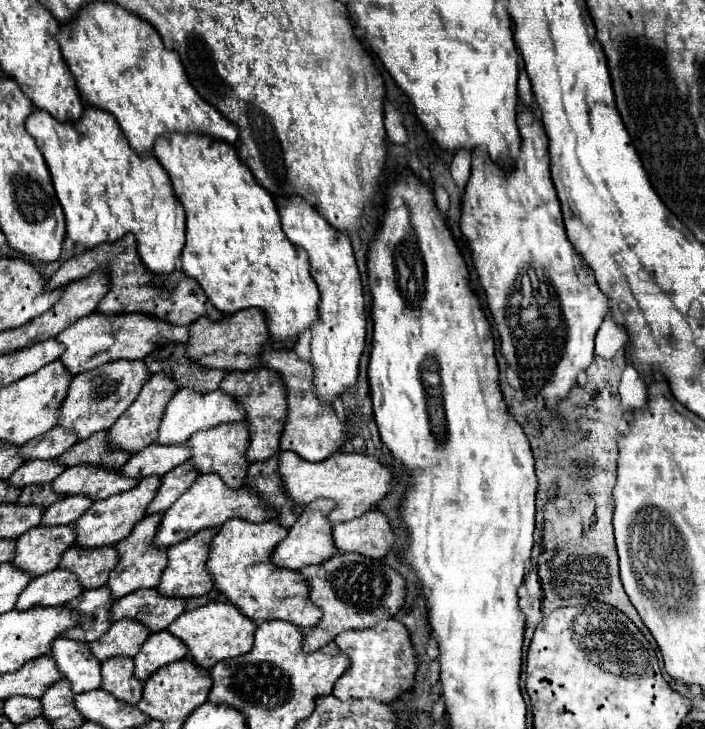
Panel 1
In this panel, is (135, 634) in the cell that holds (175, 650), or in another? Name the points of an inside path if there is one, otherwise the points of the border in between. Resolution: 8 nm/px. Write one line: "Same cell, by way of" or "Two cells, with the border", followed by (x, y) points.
Two cells, with the border (134, 657), (142, 649), (144, 642), (146, 642), (146, 640), (151, 636), (151, 633)

